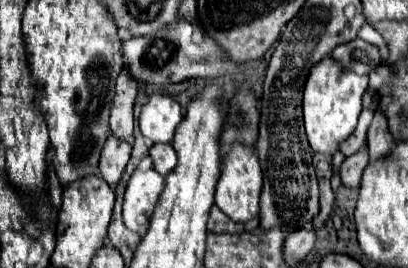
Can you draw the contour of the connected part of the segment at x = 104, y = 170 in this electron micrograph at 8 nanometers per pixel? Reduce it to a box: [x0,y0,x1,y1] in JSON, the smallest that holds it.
[99,134,131,186]

